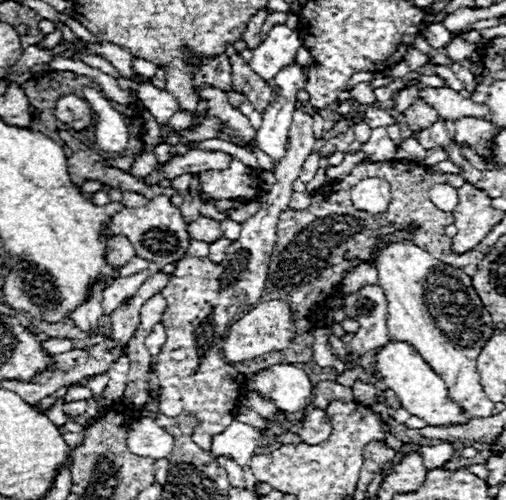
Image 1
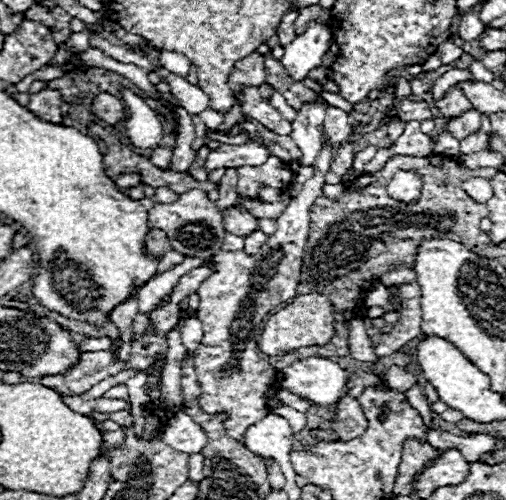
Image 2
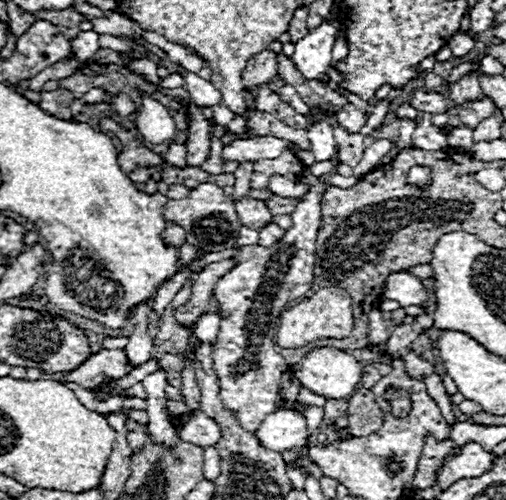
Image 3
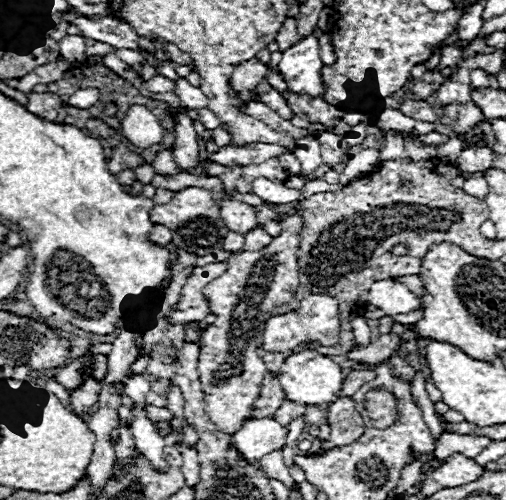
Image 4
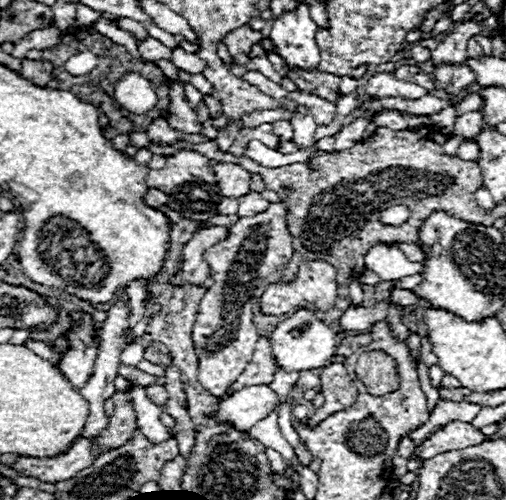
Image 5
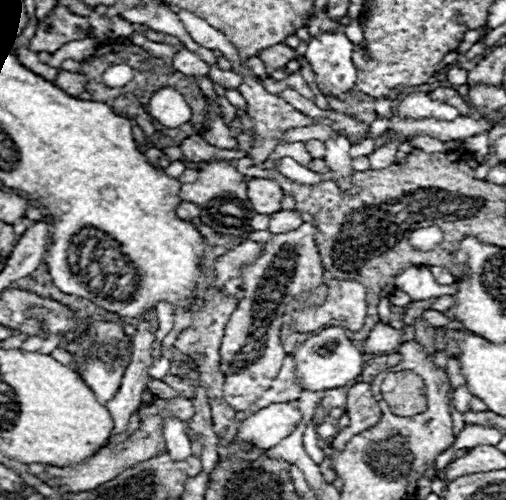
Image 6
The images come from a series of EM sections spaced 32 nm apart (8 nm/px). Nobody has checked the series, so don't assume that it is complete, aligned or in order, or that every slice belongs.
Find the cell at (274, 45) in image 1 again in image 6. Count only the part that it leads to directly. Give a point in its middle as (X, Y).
(335, 73)

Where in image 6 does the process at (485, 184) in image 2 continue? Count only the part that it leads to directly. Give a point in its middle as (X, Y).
(498, 175)

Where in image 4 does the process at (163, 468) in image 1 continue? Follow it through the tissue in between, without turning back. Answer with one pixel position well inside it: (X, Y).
(192, 465)

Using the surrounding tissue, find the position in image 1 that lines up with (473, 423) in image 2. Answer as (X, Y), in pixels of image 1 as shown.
(436, 431)

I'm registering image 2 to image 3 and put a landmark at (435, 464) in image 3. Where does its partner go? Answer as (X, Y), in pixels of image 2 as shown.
(417, 472)

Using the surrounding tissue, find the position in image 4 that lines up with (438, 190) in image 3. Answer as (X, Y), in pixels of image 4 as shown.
(424, 198)

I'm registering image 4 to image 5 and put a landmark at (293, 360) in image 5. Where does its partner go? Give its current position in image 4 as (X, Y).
(298, 395)

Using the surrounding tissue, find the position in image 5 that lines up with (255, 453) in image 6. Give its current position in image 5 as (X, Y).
(231, 437)

